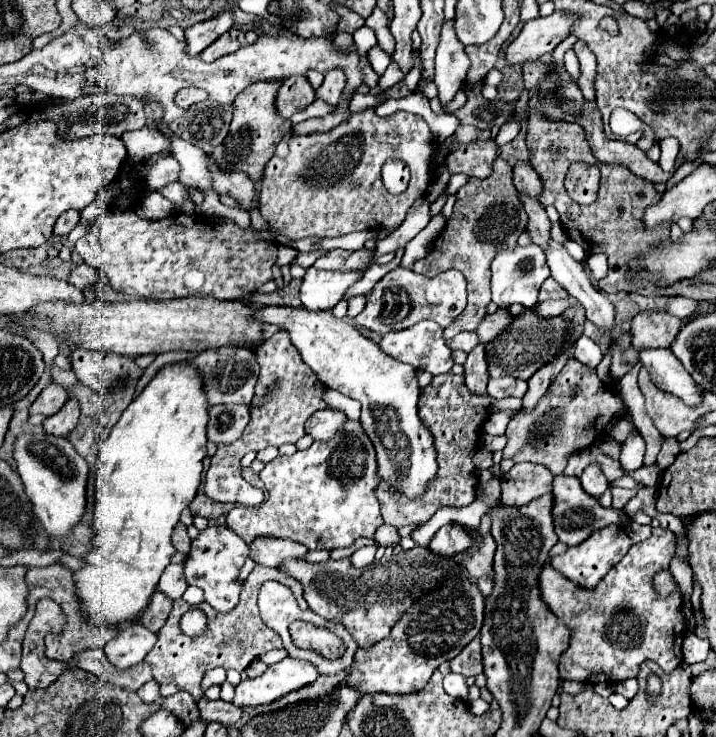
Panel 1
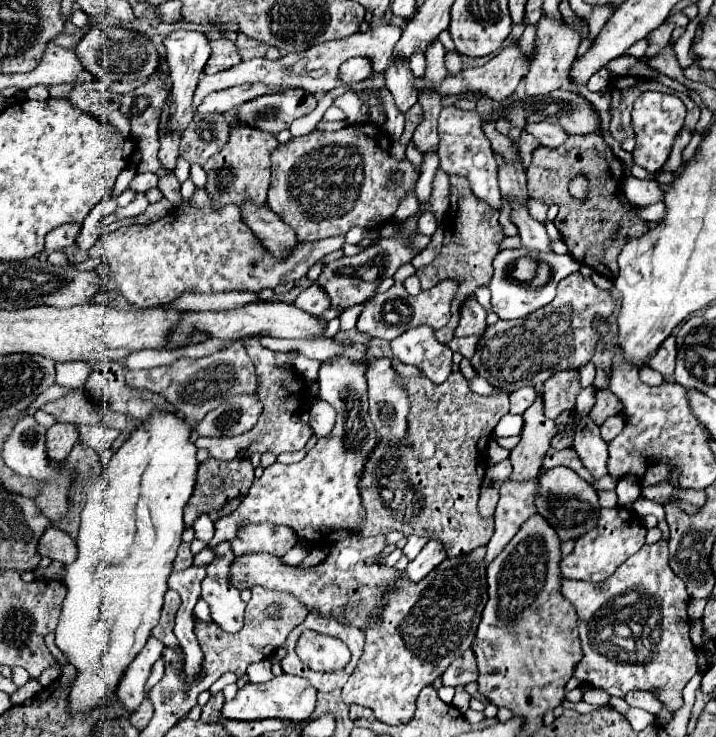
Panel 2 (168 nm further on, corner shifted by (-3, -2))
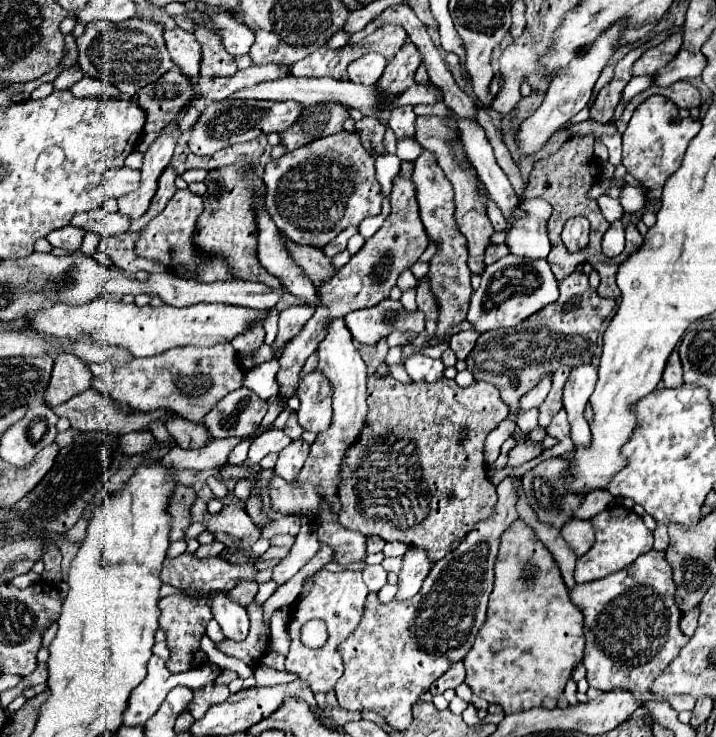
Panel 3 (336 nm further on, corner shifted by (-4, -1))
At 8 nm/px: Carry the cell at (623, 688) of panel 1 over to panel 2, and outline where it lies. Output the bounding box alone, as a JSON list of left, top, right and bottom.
[626,691,662,715]

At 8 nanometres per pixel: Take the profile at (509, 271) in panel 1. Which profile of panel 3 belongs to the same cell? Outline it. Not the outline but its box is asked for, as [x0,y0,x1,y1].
[467,254,559,332]

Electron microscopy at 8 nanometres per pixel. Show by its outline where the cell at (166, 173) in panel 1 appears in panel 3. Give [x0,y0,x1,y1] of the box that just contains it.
[103,168,139,198]

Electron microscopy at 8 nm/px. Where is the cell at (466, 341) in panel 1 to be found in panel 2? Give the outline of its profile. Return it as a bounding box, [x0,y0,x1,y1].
[448,335,478,359]

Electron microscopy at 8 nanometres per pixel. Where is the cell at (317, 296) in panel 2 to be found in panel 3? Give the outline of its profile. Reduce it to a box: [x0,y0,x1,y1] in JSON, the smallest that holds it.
[273,304,315,350]

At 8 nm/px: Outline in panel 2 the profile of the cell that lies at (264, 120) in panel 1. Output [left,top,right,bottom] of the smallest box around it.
[202,125,278,211]

